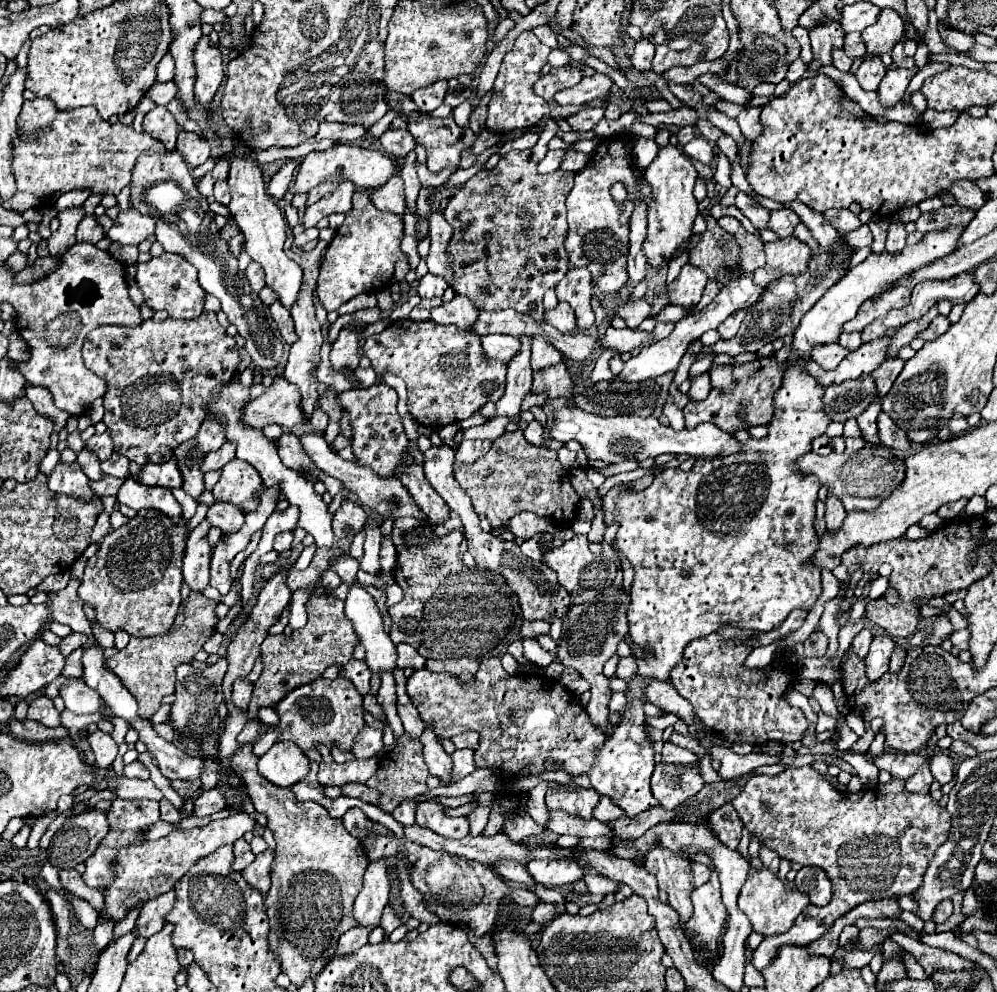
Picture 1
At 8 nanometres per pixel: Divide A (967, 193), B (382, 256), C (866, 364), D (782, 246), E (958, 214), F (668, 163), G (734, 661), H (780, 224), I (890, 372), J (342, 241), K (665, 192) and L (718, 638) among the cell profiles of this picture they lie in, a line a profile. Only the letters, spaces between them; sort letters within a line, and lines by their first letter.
A
B J
C
D
E
F K
G L
H
I

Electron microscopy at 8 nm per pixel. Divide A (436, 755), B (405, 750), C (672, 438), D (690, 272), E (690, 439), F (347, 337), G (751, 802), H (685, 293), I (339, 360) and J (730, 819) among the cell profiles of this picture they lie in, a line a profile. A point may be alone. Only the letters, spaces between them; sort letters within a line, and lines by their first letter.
A
B
C E
D H
F I
G
J

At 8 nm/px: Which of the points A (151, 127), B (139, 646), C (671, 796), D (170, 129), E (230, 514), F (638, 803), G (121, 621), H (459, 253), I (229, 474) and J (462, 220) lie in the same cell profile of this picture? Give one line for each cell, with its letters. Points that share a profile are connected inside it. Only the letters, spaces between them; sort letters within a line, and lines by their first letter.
A D
B
C
E
F
G
H J
I

